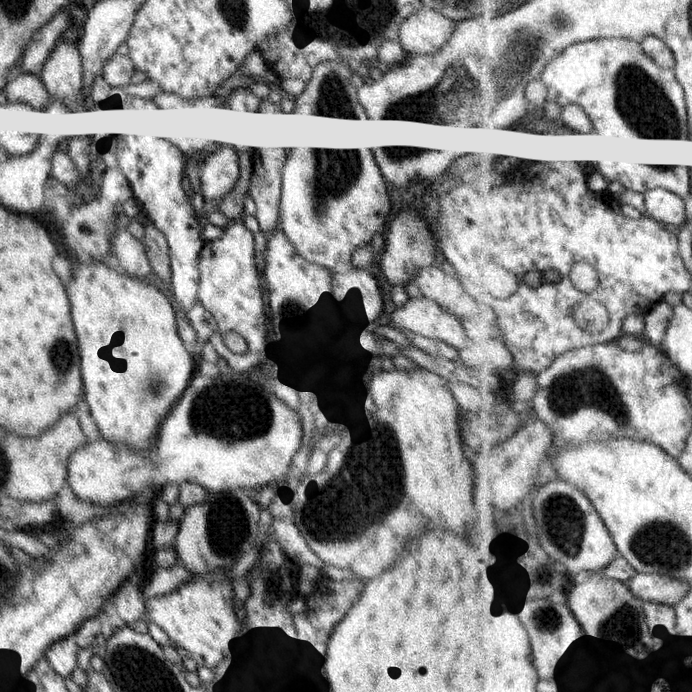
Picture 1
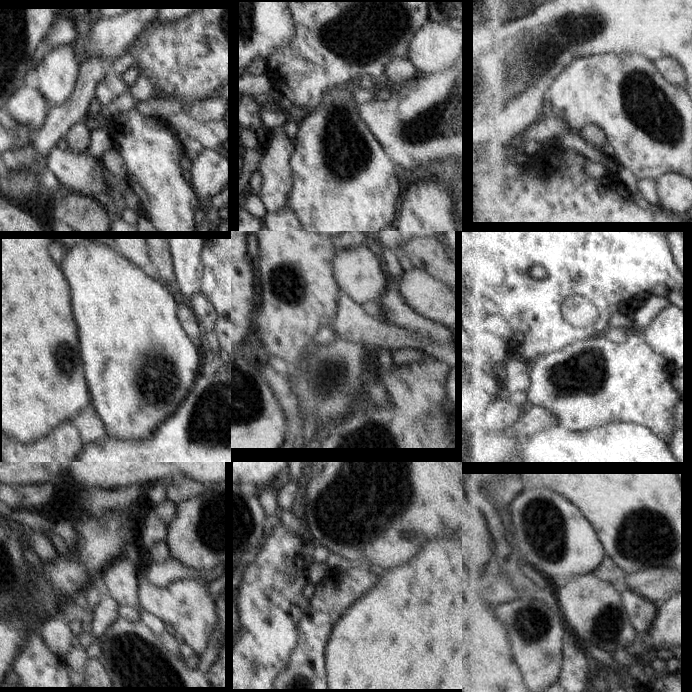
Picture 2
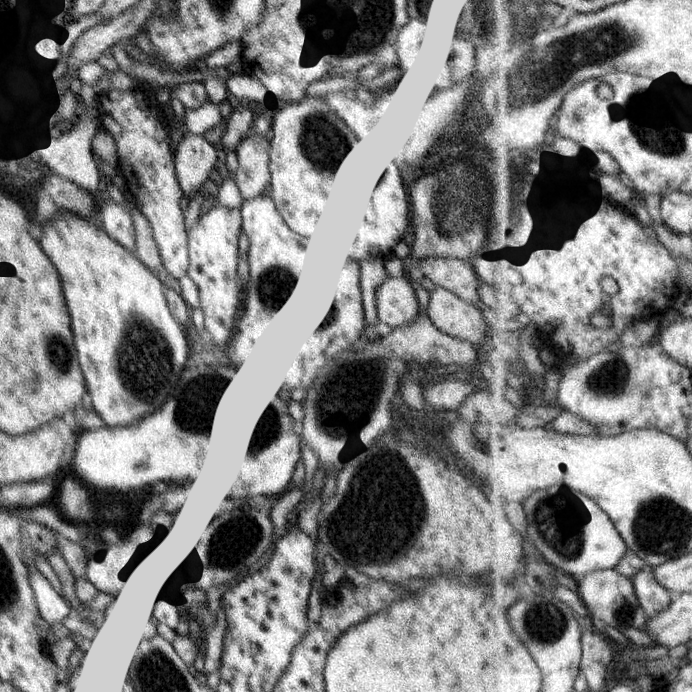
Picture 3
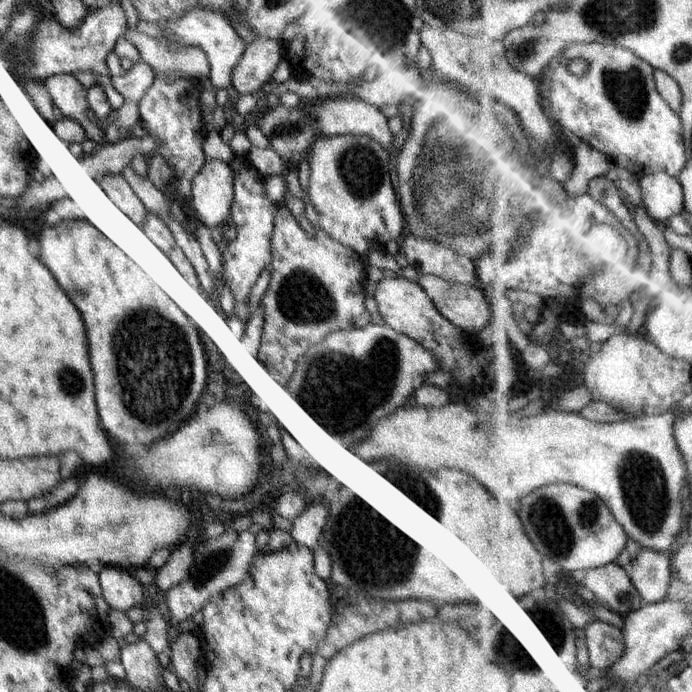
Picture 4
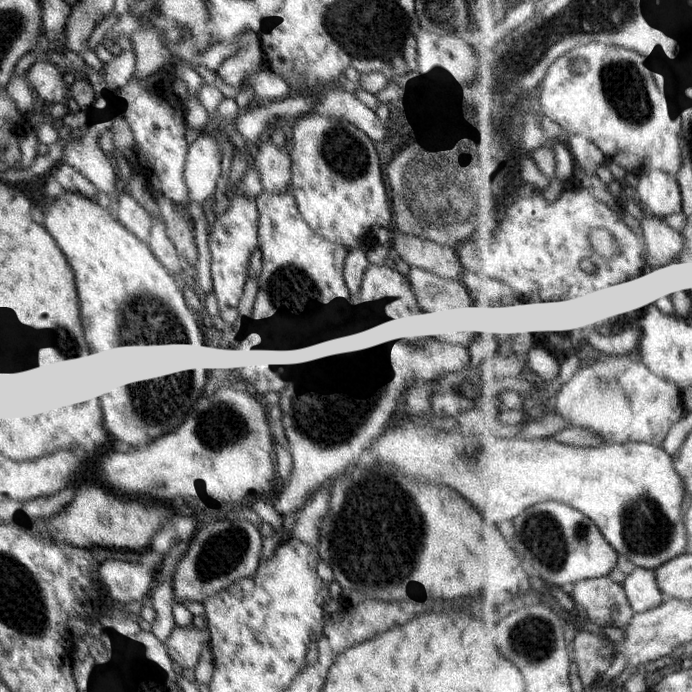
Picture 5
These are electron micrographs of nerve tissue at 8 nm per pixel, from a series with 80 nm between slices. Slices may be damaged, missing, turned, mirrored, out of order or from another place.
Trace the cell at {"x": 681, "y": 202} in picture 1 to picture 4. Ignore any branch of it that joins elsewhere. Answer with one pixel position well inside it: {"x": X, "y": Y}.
{"x": 664, "y": 196}

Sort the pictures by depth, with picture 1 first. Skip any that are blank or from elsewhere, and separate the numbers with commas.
1, 2, 3, 5, 4

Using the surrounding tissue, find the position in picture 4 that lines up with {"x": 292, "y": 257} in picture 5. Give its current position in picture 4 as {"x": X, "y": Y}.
{"x": 303, "y": 266}

